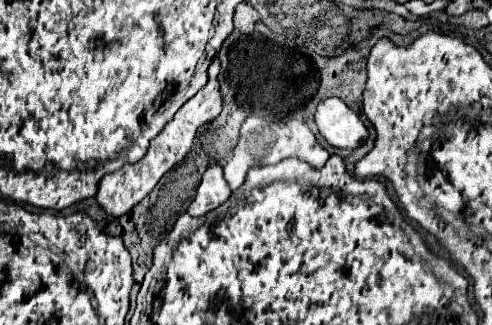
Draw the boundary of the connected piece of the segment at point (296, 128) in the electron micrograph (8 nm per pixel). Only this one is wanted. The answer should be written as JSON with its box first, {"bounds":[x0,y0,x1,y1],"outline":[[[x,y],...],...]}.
{"bounds":[225,117,329,189],"outline":[[[247,117],[245,123],[241,125],[241,135],[239,135],[239,143],[233,149],[233,157],[231,161],[225,165],[225,179],[229,183],[231,189],[237,189],[247,171],[255,165],[273,165],[281,159],[287,157],[297,157],[301,161],[311,163],[313,167],[321,169],[325,165],[325,161],[329,159],[329,151],[323,149],[323,145],[317,141],[315,133],[307,127],[305,121],[287,121],[283,125],[277,125],[273,121],[267,121],[265,117]]]}

